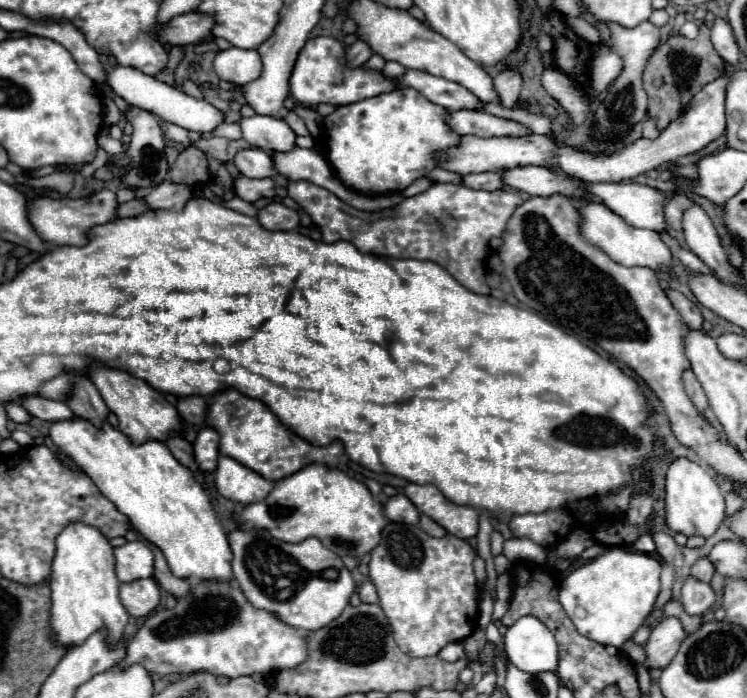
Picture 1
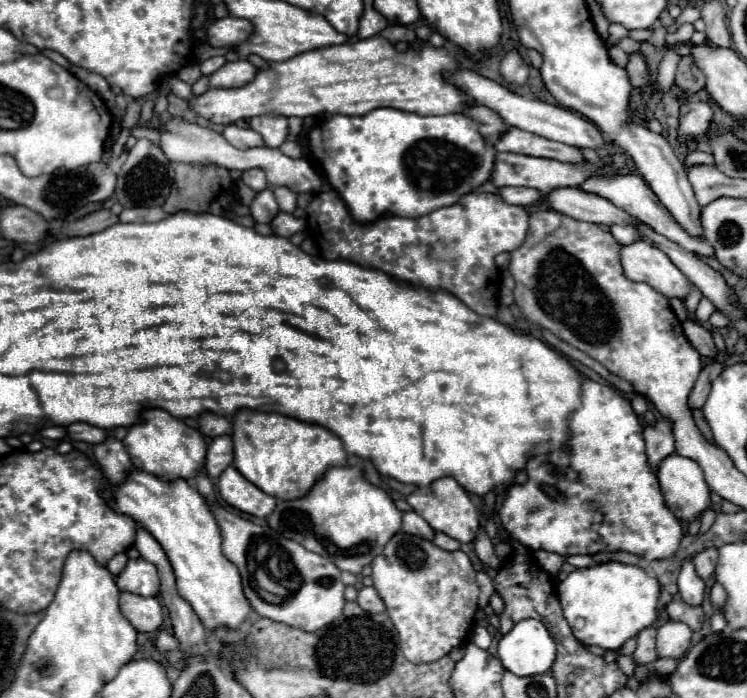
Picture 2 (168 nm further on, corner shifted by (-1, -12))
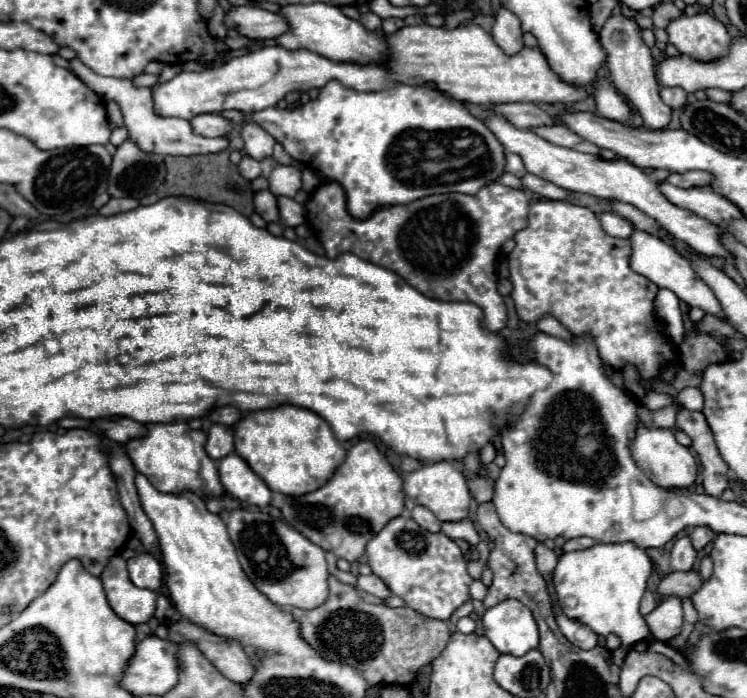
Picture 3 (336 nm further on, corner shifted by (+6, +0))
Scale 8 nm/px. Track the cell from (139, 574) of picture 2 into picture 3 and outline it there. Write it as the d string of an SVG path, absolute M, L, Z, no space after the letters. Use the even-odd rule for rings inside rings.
M148 552L128 560L128 574L138 588L158 590L162 584L162 564Z

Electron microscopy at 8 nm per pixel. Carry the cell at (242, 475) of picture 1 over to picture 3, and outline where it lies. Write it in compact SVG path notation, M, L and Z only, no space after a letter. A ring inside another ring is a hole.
M228 454L220 460L220 482L228 494L234 498L254 504L254 506L268 506L272 500L272 492L266 486L266 482L248 466L244 458L238 454Z

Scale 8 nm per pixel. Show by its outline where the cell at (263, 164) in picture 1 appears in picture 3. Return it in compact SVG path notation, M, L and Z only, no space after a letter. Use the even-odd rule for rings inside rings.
M242 156L240 164L238 164L238 170L240 170L240 174L242 174L246 180L254 180L254 178L258 178L258 176L262 174L260 162L258 162L258 160L252 160L250 156Z

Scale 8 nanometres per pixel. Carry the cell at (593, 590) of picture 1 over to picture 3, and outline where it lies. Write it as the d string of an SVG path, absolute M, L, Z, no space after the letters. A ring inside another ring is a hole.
M632 542L594 544L592 548L564 552L554 570L558 602L562 602L562 610L568 618L590 626L600 636L616 634L622 648L630 648L650 636L650 628L640 614L640 600L650 572L652 562L648 554Z

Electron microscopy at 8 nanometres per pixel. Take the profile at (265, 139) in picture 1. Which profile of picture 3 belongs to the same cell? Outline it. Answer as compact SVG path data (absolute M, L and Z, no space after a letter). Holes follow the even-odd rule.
M200 114L190 120L194 134L206 136L206 138L216 138L216 136L226 136L228 132L234 130L234 124L224 120L220 114Z

